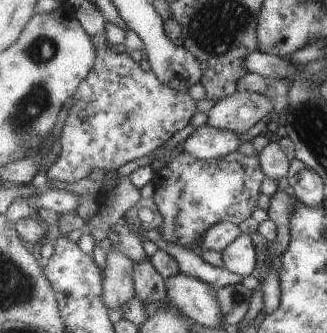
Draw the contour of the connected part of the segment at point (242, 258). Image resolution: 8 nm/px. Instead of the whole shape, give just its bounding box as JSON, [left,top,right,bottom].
[224,233,257,276]

